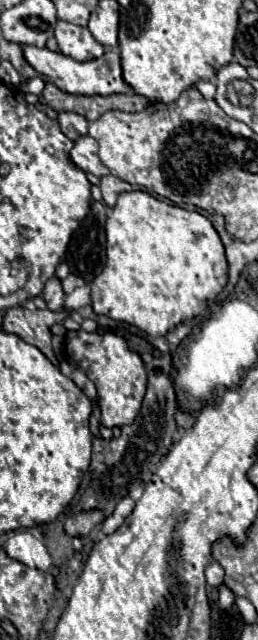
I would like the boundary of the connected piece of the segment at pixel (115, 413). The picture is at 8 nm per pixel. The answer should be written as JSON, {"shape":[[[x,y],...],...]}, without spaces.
{"shape":[[[68,331],[66,351],[70,361],[80,367],[96,385],[98,401],[102,409],[100,423],[104,427],[122,427],[134,421],[140,411],[142,397],[146,391],[146,367],[138,353],[130,351],[126,341],[114,333],[86,333]]]}

